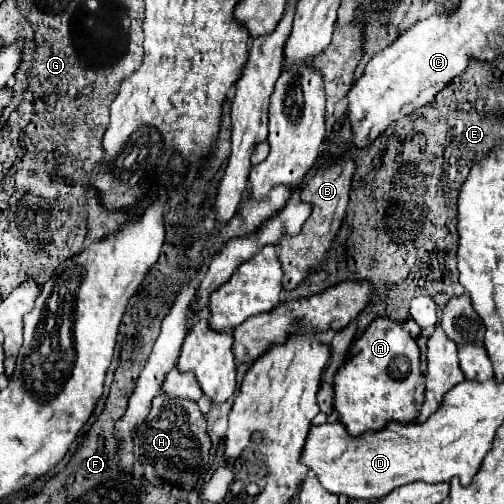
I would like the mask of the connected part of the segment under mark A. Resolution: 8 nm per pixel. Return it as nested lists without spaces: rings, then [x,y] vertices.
[[[386,317],[370,323],[360,339],[351,345],[344,365],[334,379],[334,407],[348,435],[360,437],[366,431],[380,431],[386,423],[412,423],[424,403],[424,375],[420,371],[420,351],[408,331]]]

